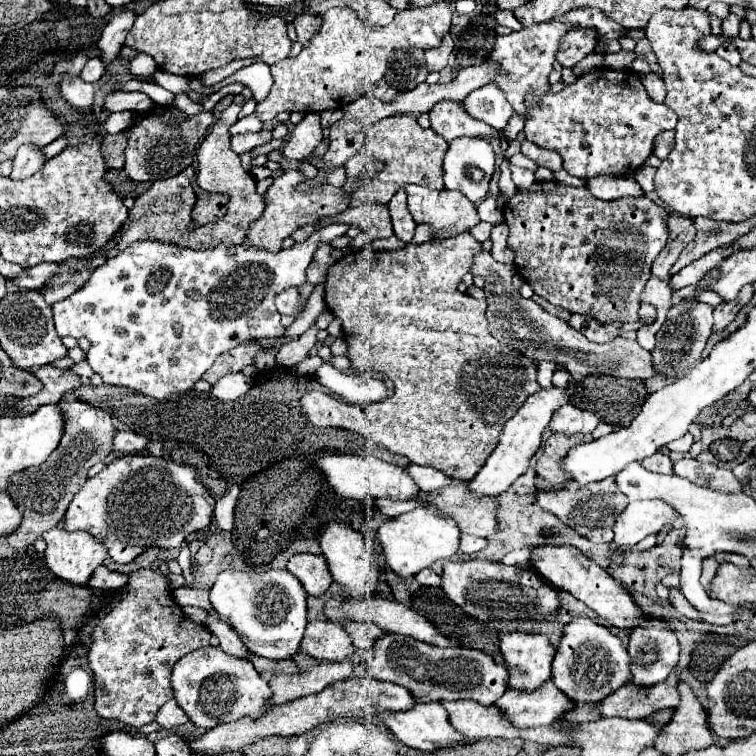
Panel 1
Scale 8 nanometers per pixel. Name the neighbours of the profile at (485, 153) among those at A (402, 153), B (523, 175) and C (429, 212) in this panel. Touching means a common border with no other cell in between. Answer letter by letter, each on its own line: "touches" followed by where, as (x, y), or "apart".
A: touches (442, 165)
B: apart
C: touches (462, 193)

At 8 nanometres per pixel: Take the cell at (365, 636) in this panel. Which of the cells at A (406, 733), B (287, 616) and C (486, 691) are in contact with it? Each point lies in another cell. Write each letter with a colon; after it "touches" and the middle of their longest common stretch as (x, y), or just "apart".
A: apart
B: apart
C: touches (376, 640)

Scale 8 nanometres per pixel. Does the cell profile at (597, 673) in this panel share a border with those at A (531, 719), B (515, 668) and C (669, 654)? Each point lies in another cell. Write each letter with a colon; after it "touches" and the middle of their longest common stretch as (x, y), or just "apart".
A: touches (566, 695)
B: touches (551, 663)
C: touches (629, 665)

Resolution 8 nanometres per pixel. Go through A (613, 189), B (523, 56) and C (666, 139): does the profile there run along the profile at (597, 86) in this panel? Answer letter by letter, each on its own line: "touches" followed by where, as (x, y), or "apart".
A: touches (609, 175)
B: touches (534, 95)
C: touches (657, 135)

